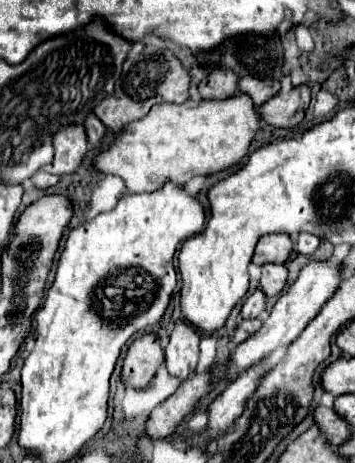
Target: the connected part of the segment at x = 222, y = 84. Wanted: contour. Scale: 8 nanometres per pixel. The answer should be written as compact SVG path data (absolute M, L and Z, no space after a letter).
M214 68L208 78L198 84L198 92L206 100L230 98L238 92L238 76L228 68Z

